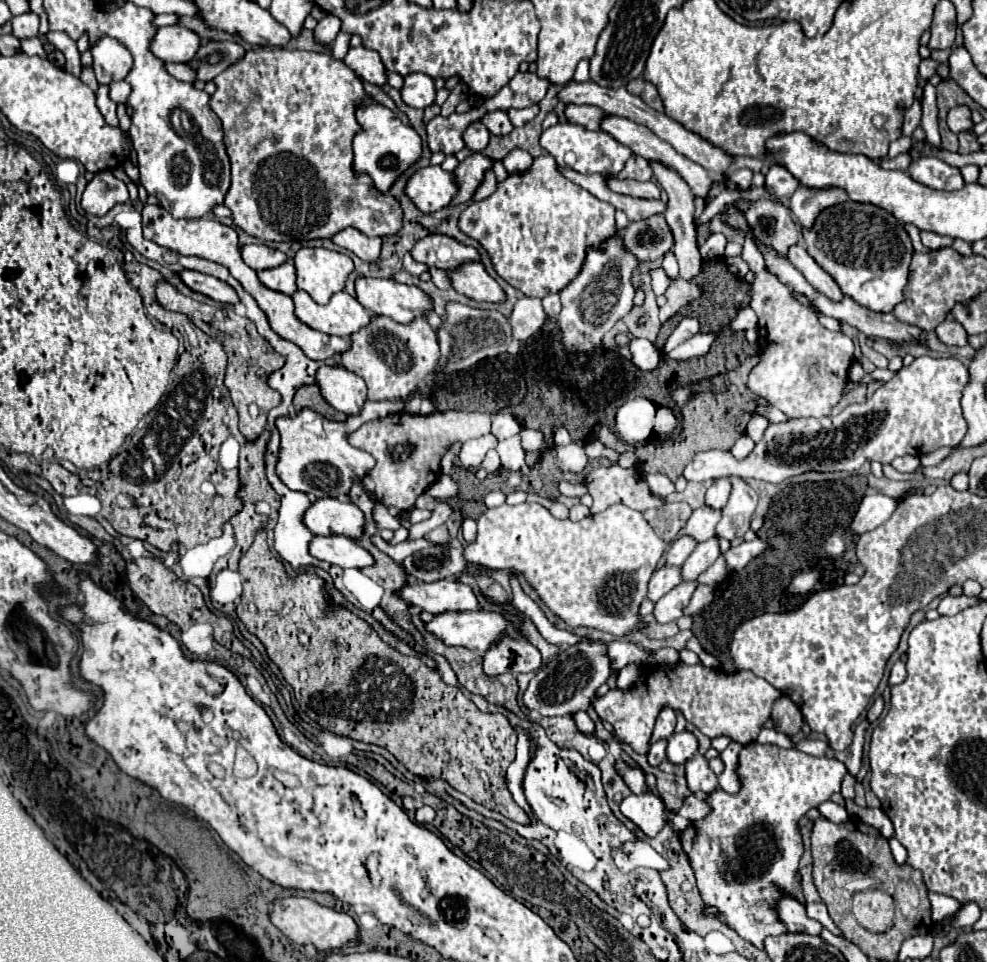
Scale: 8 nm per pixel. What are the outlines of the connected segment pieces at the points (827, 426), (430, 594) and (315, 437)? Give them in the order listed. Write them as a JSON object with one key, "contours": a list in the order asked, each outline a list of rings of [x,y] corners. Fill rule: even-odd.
{"contours":[[[[920,356],[916,358],[910,366],[902,366],[892,380],[888,380],[886,384],[882,384],[870,400],[866,400],[864,404],[852,404],[848,408],[844,408],[840,414],[836,416],[824,416],[824,418],[794,418],[788,422],[780,422],[780,424],[770,424],[768,432],[764,432],[764,438],[756,444],[756,448],[752,450],[752,454],[748,458],[734,460],[734,456],[730,452],[718,452],[718,450],[706,450],[706,452],[698,452],[694,456],[694,460],[686,466],[684,470],[684,478],[686,480],[696,480],[696,482],[704,482],[704,480],[714,480],[714,478],[722,478],[722,476],[742,476],[742,478],[754,478],[754,480],[764,480],[764,482],[782,482],[790,476],[802,474],[806,470],[820,470],[820,472],[832,472],[832,470],[858,470],[866,460],[878,460],[882,464],[892,462],[896,456],[904,456],[904,454],[916,454],[922,456],[940,446],[948,446],[948,448],[956,448],[960,446],[962,438],[966,436],[966,420],[962,416],[962,388],[966,388],[966,380],[970,380],[970,374],[966,372],[966,366],[956,360],[956,358],[930,358],[930,356]],[[810,438],[812,444],[816,442],[816,446],[812,448],[812,452],[808,452],[810,446]],[[800,444],[800,458],[796,460],[786,460],[784,454],[788,454],[788,450]]],[[[450,578],[432,584],[404,584],[396,596],[412,606],[420,606],[428,614],[446,610],[478,610],[478,600],[470,586],[452,582]]],[[[302,408],[294,416],[280,416],[276,420],[280,432],[280,450],[276,474],[290,488],[304,492],[314,498],[338,498],[348,500],[350,484],[356,478],[364,478],[374,466],[374,458],[348,444],[346,440],[346,422],[336,422],[320,416],[310,408]]]]}

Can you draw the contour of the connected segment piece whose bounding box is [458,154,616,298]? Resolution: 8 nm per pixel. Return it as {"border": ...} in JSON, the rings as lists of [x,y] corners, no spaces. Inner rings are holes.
{"border":[[[542,154],[534,158],[532,166],[526,172],[510,174],[506,180],[498,182],[498,188],[492,196],[480,202],[472,202],[458,218],[458,228],[466,236],[480,242],[488,252],[494,272],[504,278],[508,284],[524,292],[526,296],[544,298],[548,294],[560,292],[582,268],[586,246],[598,248],[598,244],[614,234],[614,206],[598,200],[578,184],[570,182],[558,170],[554,156]]]}

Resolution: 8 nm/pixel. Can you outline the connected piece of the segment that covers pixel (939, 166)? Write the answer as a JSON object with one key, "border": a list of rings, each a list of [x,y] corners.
{"border":[[[922,156],[918,160],[912,160],[908,174],[916,182],[936,190],[960,190],[964,186],[960,170],[948,166],[946,162],[934,156]]]}

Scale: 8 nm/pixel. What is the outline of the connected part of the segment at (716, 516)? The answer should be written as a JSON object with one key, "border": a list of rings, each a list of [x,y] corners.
{"border":[[[702,506],[692,512],[692,516],[688,518],[686,526],[680,530],[678,536],[692,536],[696,542],[708,540],[710,536],[714,536],[714,528],[716,528],[718,520],[720,520],[720,510]]]}

